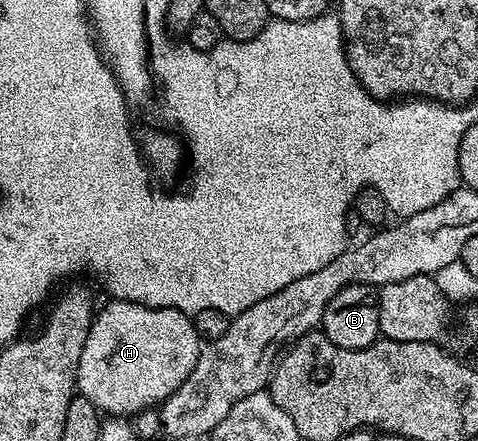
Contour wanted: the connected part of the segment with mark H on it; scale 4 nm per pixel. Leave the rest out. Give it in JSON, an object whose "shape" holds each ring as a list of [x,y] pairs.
{"shape":[[[115,299],[109,300],[108,305],[99,308],[95,314],[89,333],[80,354],[80,361],[77,369],[76,387],[77,392],[90,403],[94,403],[96,409],[100,410],[101,414],[115,418],[129,418],[132,415],[150,407],[163,404],[170,395],[174,393],[182,385],[186,383],[191,371],[194,369],[195,363],[198,361],[198,355],[202,348],[202,338],[197,334],[195,320],[184,312],[178,311],[176,308],[150,308],[144,304],[130,303],[129,301],[118,301]]]}

